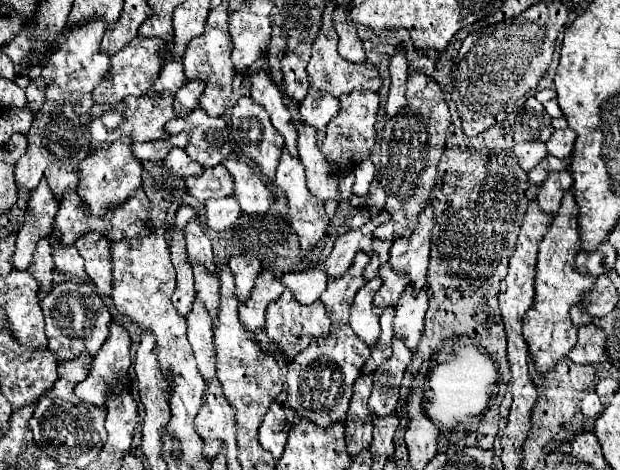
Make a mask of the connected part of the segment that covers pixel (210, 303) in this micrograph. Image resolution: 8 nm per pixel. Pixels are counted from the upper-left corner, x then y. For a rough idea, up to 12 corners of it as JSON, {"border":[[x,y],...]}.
{"border":[[195,263],[195,291],[217,325],[219,279]]}

